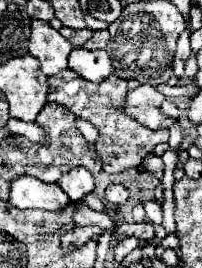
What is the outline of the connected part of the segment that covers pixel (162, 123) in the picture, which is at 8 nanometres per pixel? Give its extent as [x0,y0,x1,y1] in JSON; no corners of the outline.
[123,84,177,130]

